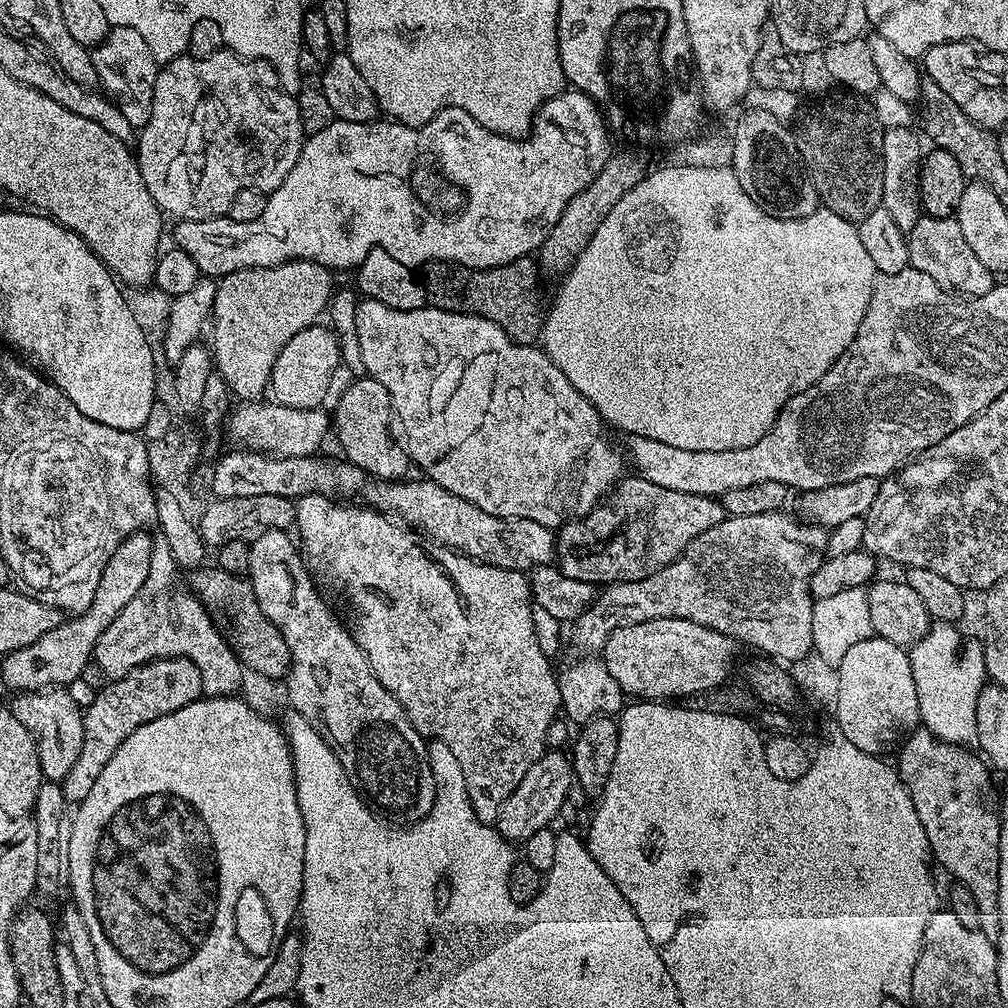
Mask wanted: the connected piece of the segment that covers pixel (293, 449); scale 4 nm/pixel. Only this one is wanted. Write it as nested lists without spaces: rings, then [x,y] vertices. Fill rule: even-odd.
[[[244,402],[226,421],[226,429],[244,450],[264,452],[267,456],[315,456],[321,451],[320,443],[330,436],[330,416],[323,407],[291,408],[275,402]]]

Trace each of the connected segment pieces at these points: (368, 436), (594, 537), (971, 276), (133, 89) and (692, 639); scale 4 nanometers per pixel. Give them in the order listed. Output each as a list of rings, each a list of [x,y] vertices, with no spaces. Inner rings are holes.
[[[371,378],[356,380],[340,396],[334,412],[334,440],[340,443],[343,459],[358,466],[369,477],[389,482],[409,475],[410,461],[403,443],[392,437],[394,413],[392,399],[382,382]]]
[[[639,474],[630,476],[621,479],[603,503],[592,509],[589,516],[569,520],[555,533],[554,552],[558,557],[559,570],[566,574],[566,578],[578,578],[578,582],[593,586],[641,580],[674,562],[684,553],[686,546],[698,538],[698,534],[718,526],[726,518],[719,499],[666,490],[666,486],[654,486],[654,482],[646,482]]]
[[[921,215],[914,228],[906,235],[909,265],[934,278],[940,288],[967,298],[986,294],[994,287],[994,273],[986,270],[986,266],[978,262],[974,250],[966,246],[966,238],[962,238],[962,226],[958,226],[952,216]]]
[[[119,26],[113,27],[108,37],[91,49],[92,64],[98,73],[98,84],[110,97],[116,108],[122,112],[133,130],[139,130],[150,122],[150,110],[154,102],[154,82],[158,65],[150,46],[146,46],[138,30]]]
[[[658,618],[650,622],[623,624],[614,630],[608,636],[602,659],[625,697],[640,702],[676,702],[725,683],[731,677],[728,675],[736,660],[736,648],[737,641],[731,636],[698,626],[698,622]]]

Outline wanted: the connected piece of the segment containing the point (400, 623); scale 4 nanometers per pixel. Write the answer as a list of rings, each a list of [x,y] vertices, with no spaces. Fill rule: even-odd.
[[[311,492],[309,496],[299,497],[295,501],[294,524],[297,529],[304,528],[302,552],[306,557],[306,563],[313,573],[319,574],[320,571],[324,571],[348,595],[348,604],[352,607],[353,614],[356,615],[356,628],[354,627],[356,641],[360,643],[360,648],[367,654],[378,682],[382,682],[382,686],[386,686],[388,693],[399,704],[406,706],[408,720],[414,726],[414,730],[418,730],[420,736],[428,740],[441,740],[446,742],[446,746],[450,746],[454,758],[458,758],[458,766],[462,766],[462,778],[466,778],[467,798],[472,803],[473,816],[477,816],[483,824],[495,825],[500,819],[500,807],[504,805],[506,798],[510,798],[510,794],[518,786],[518,782],[522,782],[522,778],[526,778],[526,770],[530,770],[530,766],[534,766],[534,762],[538,762],[538,758],[544,756],[550,744],[547,731],[551,724],[558,719],[558,713],[561,711],[560,681],[557,669],[555,667],[552,669],[553,661],[544,653],[542,646],[538,646],[538,638],[534,634],[534,618],[532,617],[534,601],[529,577],[522,572],[482,564],[468,556],[449,555],[449,566],[456,568],[456,573],[454,573],[456,584],[464,584],[462,590],[466,590],[468,596],[476,596],[476,600],[472,600],[472,604],[476,604],[476,608],[480,604],[480,610],[484,612],[484,620],[476,620],[476,628],[484,628],[484,632],[482,632],[482,638],[478,640],[478,644],[444,644],[444,620],[460,620],[460,604],[452,604],[452,596],[444,596],[444,584],[449,584],[453,577],[448,572],[444,572],[443,566],[432,557],[431,550],[433,551],[433,549],[415,531],[393,522],[389,517],[367,506],[355,508],[352,504],[355,503],[341,502],[331,496],[319,496],[317,492]],[[424,596],[428,596],[428,598],[444,596],[444,604],[424,604]]]

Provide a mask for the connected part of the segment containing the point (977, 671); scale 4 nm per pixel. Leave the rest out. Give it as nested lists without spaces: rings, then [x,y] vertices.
[[[933,623],[928,632],[911,645],[908,657],[914,686],[920,695],[920,719],[939,740],[968,746],[976,739],[976,696],[984,689],[984,650],[967,640],[951,624]]]

